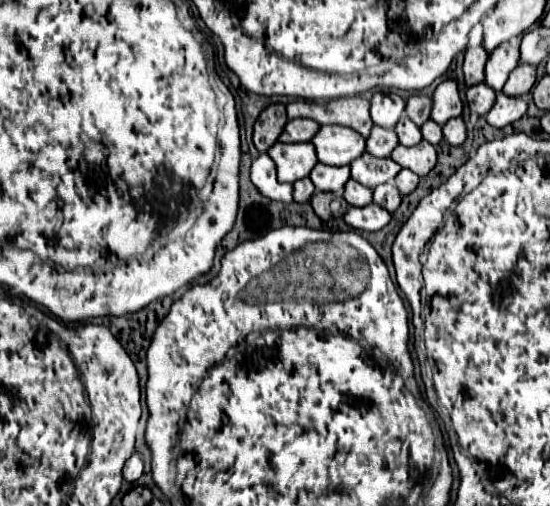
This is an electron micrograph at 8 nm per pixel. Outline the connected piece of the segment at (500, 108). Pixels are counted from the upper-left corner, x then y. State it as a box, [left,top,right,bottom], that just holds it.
[485,92,527,128]

